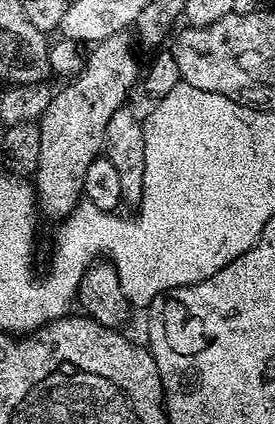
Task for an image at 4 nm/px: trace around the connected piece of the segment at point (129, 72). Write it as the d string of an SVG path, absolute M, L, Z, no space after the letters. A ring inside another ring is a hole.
M127 31L113 33L90 48L81 73L70 80L68 87L56 90L49 101L49 109L39 120L41 151L33 172L33 186L37 207L54 221L62 221L79 206L84 198L85 173L93 160L100 158L105 141L105 125L109 117L128 102L127 94L141 75L135 60L136 48Z

